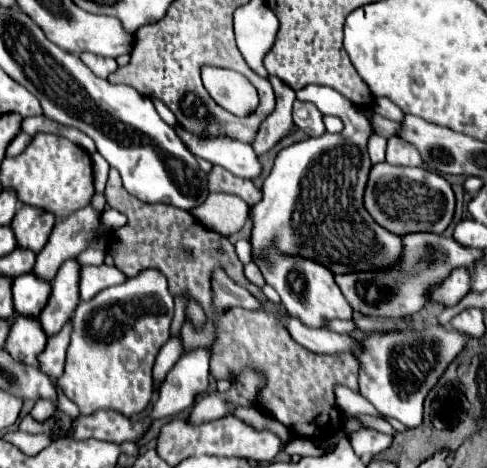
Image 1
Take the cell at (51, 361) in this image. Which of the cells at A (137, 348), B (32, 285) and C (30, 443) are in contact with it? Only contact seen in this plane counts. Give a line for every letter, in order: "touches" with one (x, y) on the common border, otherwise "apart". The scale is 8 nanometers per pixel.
A: touches (66, 352)
B: apart
C: apart

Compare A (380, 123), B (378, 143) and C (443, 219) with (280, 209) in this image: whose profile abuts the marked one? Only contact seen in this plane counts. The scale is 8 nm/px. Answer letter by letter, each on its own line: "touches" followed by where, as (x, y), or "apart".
A: touches (372, 124)
B: touches (368, 140)
C: touches (374, 218)

